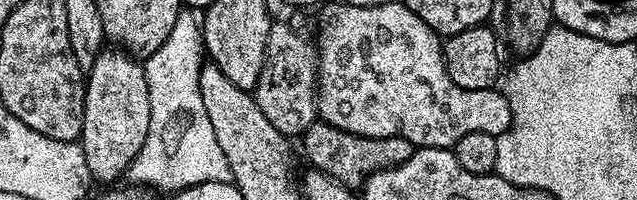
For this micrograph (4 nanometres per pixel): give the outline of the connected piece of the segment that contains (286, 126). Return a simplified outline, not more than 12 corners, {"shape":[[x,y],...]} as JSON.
{"shape":[[290,22],[268,32],[252,91],[287,136],[316,121],[316,46]]}

